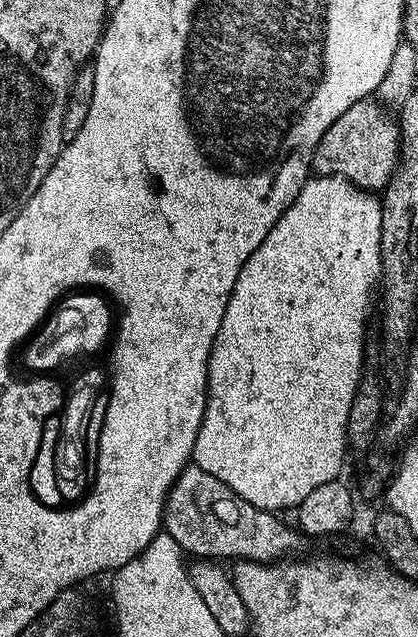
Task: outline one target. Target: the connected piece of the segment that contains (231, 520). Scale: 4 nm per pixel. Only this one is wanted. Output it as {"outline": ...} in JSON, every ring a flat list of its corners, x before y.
{"outline":[[188,464,177,476,177,480,169,492,163,509,162,529,176,542,172,543,180,551,188,550,189,553,195,554,191,556,199,560,231,558,230,560,269,563,278,562,294,555,291,553,299,546,300,535,294,529,291,531,279,518,282,517,278,513,259,510,253,504,249,504,249,500,241,500,241,496,237,496,237,492,233,492,233,488,221,484,221,480,217,480,217,476,209,476,209,472,205,472,199,466]]}

